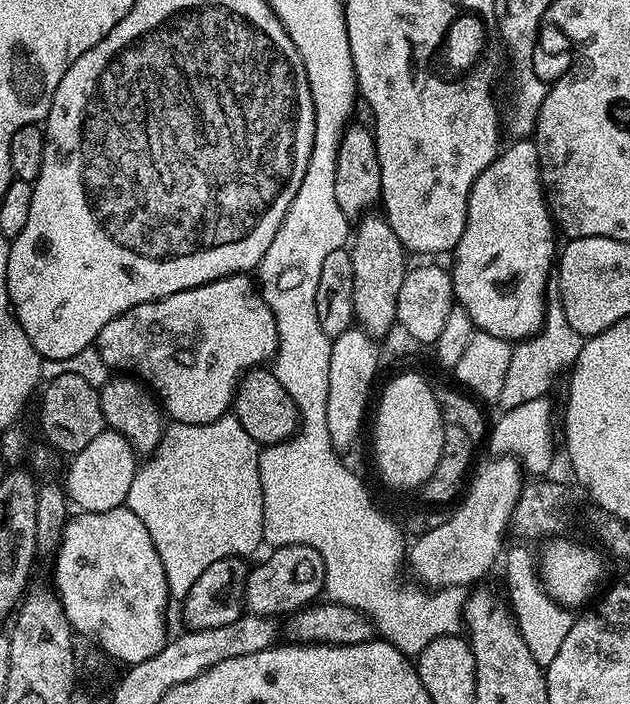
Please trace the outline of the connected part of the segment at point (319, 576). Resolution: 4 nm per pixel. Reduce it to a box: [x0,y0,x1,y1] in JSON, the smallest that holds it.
[244,544,326,618]

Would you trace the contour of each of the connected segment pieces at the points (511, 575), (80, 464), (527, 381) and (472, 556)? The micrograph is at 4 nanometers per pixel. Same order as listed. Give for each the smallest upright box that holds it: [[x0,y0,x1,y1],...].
[[504,546,574,668],[66,430,138,512],[497,274,585,411],[407,458,526,589]]

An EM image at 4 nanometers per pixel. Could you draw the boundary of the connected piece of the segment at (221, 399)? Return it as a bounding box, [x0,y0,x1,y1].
[95,274,278,424]

